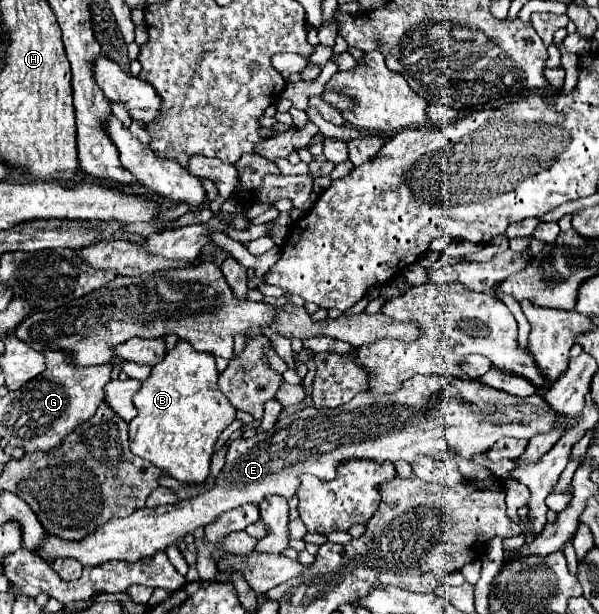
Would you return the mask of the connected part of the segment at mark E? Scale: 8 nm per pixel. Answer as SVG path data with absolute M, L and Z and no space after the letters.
M416 375L404 381L396 393L378 395L366 389L350 403L336 409L306 407L280 417L266 433L232 441L226 453L226 465L210 491L156 509L136 509L124 519L110 519L106 525L98 527L94 535L82 541L48 537L38 553L46 561L74 557L82 565L102 565L112 559L140 561L142 557L164 551L176 543L178 537L186 537L214 523L230 509L238 509L246 503L260 505L270 495L292 499L300 487L302 473L332 481L338 473L338 465L350 459L368 459L374 463L390 461L394 465L406 461L412 465L418 455L426 455L436 461L456 461L456 457L470 461L474 455L490 451L502 437L532 439L538 433L548 433L558 427L566 433L580 419L582 415L562 417L540 393L516 397L478 381L452 379L446 375Z

